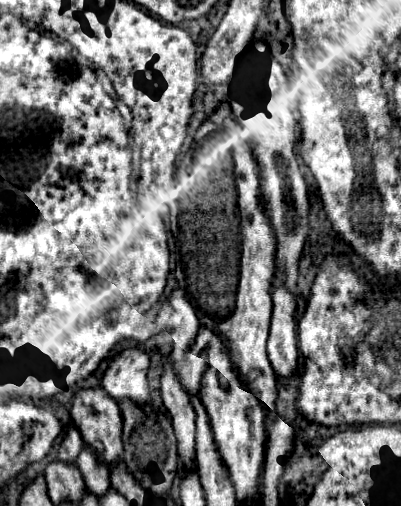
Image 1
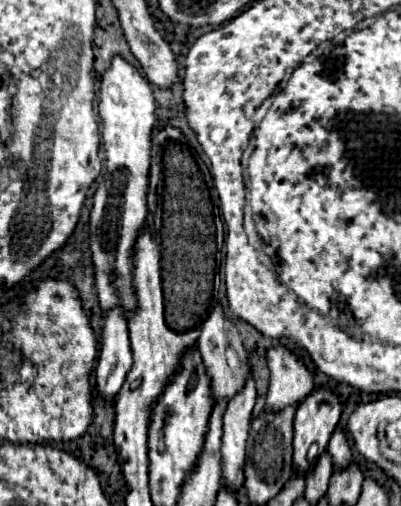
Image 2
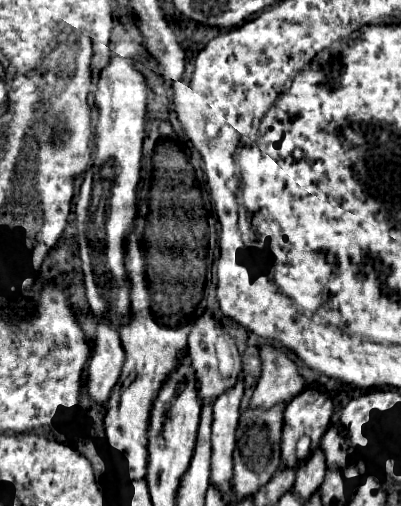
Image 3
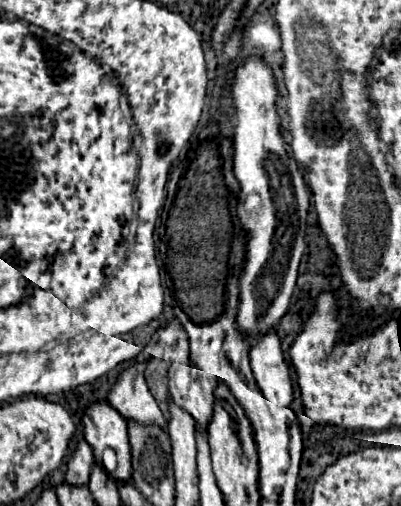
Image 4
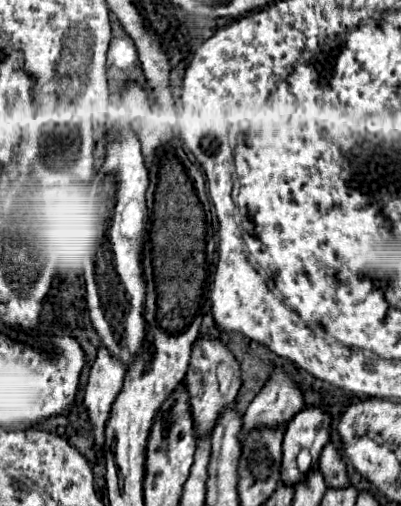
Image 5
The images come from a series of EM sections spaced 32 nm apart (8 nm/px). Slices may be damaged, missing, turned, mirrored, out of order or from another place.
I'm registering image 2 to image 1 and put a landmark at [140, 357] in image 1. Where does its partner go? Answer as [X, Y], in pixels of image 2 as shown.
[275, 352]

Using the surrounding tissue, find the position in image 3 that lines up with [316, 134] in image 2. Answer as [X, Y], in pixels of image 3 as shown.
[320, 143]

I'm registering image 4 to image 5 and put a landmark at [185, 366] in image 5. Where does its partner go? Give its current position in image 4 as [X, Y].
[191, 357]

